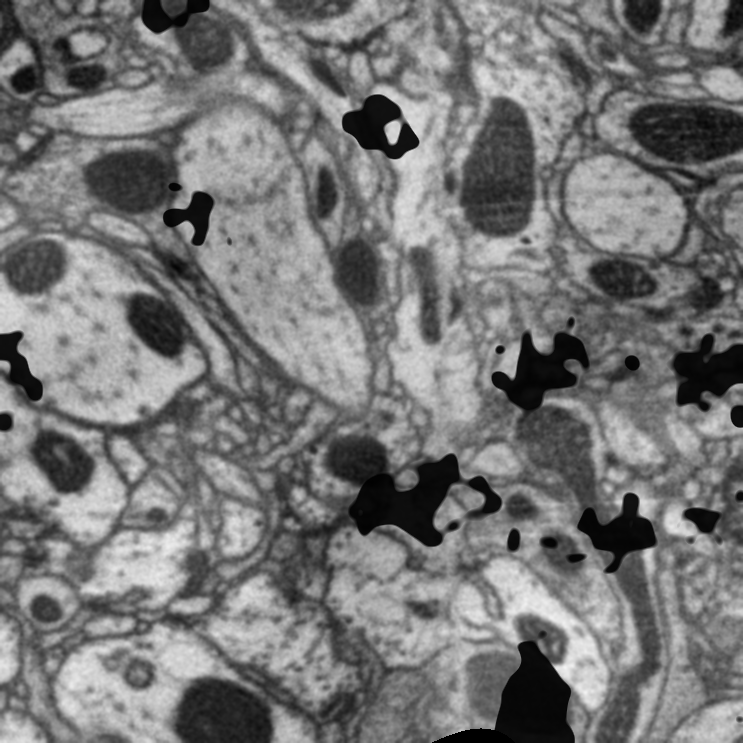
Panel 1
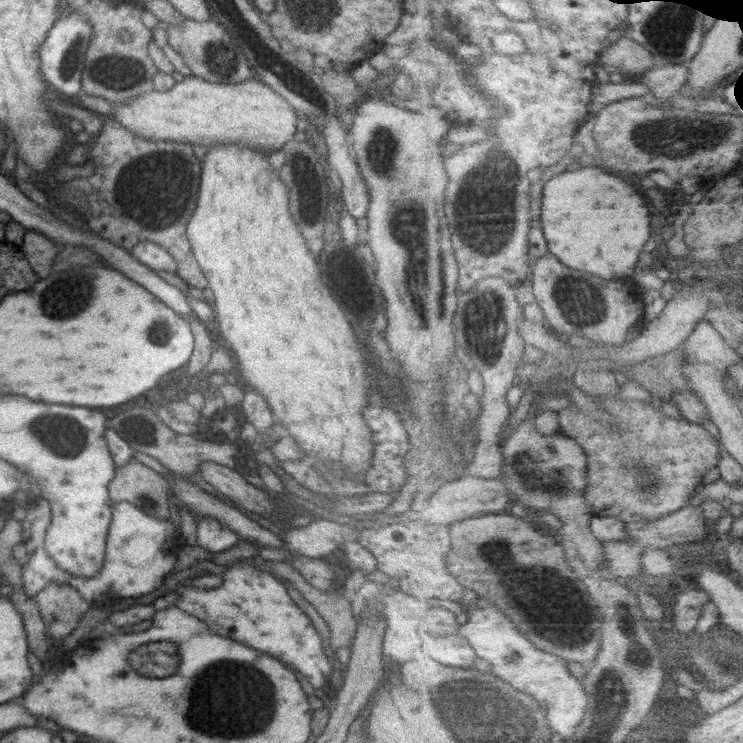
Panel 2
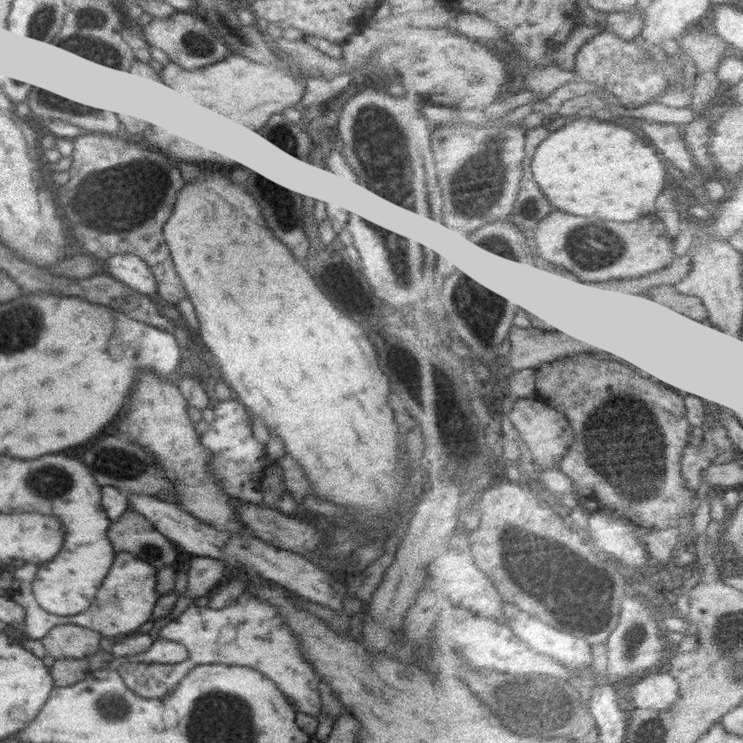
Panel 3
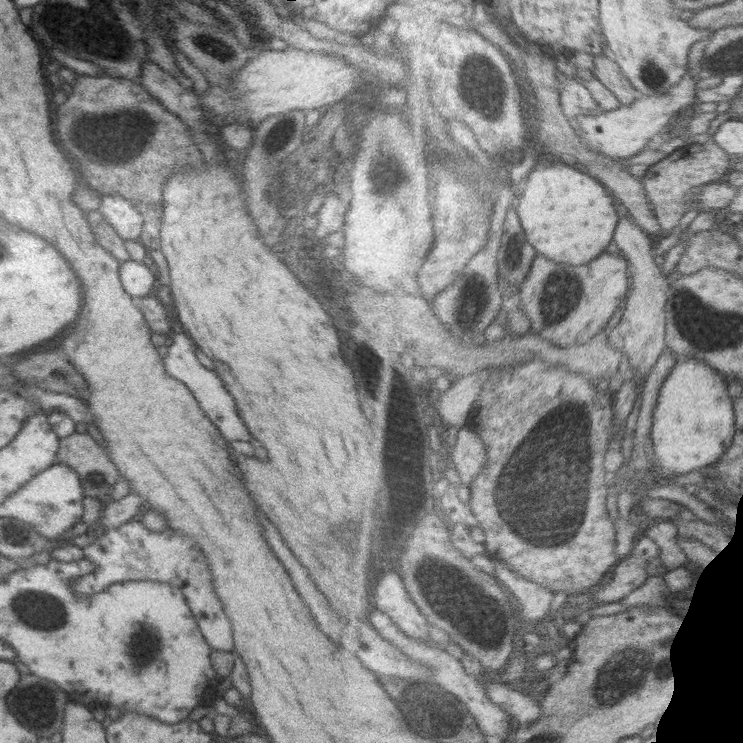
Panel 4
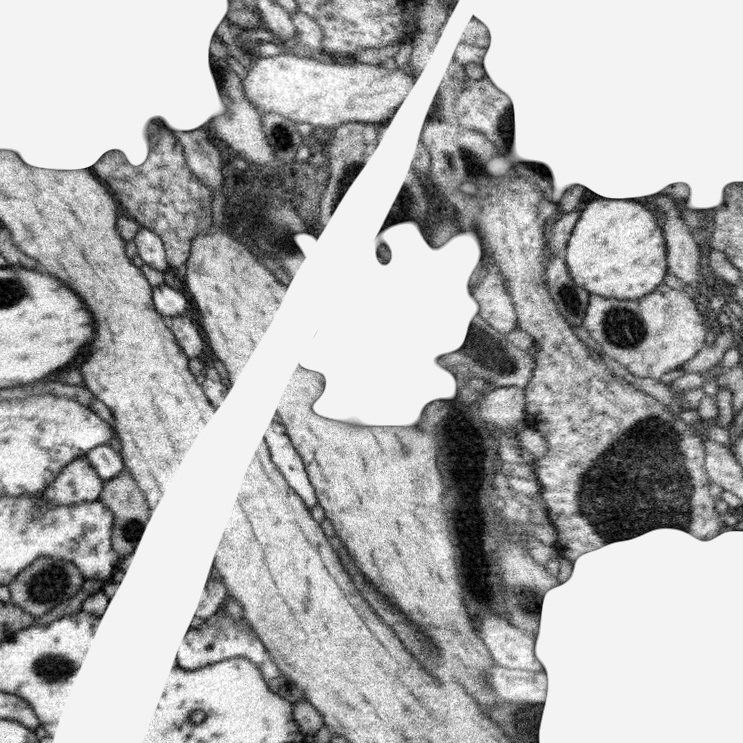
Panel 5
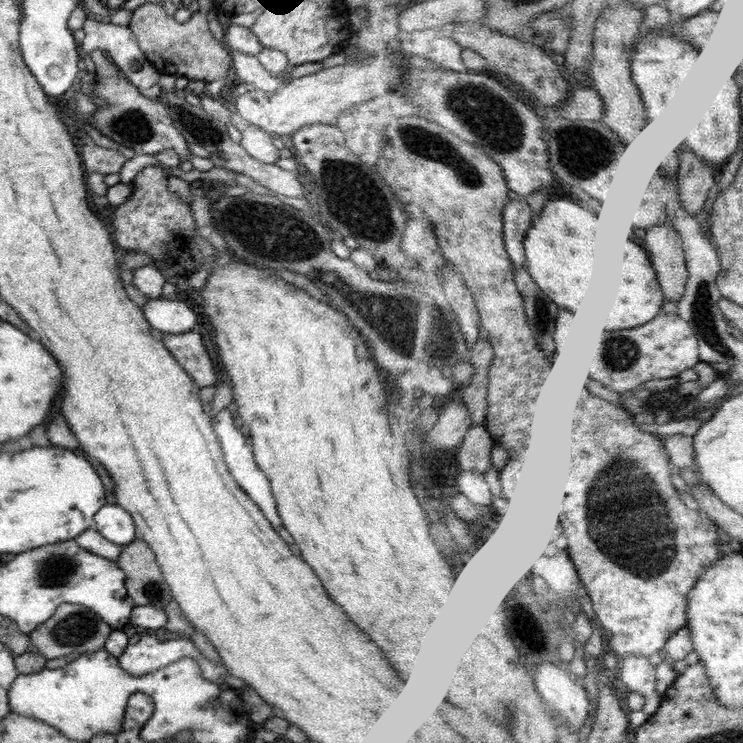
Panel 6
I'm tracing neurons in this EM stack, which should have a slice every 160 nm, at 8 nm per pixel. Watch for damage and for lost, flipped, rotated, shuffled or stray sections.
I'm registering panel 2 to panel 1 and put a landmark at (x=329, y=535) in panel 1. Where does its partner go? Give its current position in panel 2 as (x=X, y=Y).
(x=306, y=534)

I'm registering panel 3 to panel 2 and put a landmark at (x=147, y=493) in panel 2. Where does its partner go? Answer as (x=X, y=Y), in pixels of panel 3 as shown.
(x=141, y=530)

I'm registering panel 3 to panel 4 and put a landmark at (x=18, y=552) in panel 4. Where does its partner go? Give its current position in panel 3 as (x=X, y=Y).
(x=91, y=652)

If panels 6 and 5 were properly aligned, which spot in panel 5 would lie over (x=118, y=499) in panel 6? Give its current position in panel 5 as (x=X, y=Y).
(x=109, y=441)

